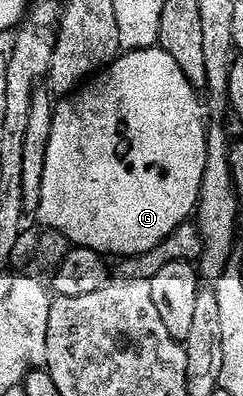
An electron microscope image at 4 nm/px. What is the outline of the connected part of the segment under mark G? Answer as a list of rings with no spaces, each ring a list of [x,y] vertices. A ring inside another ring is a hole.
[[[155,46],[136,50],[119,55],[113,64],[109,65],[101,74],[95,75],[89,82],[83,83],[80,90],[75,91],[69,98],[57,101],[54,117],[52,118],[52,138],[48,142],[48,154],[44,162],[44,182],[40,202],[36,209],[36,215],[43,220],[47,229],[54,229],[60,234],[66,235],[71,245],[80,248],[90,248],[93,252],[101,252],[125,258],[127,256],[139,256],[164,242],[181,224],[187,223],[195,215],[200,198],[200,186],[204,178],[204,166],[206,165],[206,133],[207,121],[202,121],[204,116],[204,104],[198,101],[199,93],[184,78],[184,70],[176,66],[172,54],[168,54],[162,47]]]

